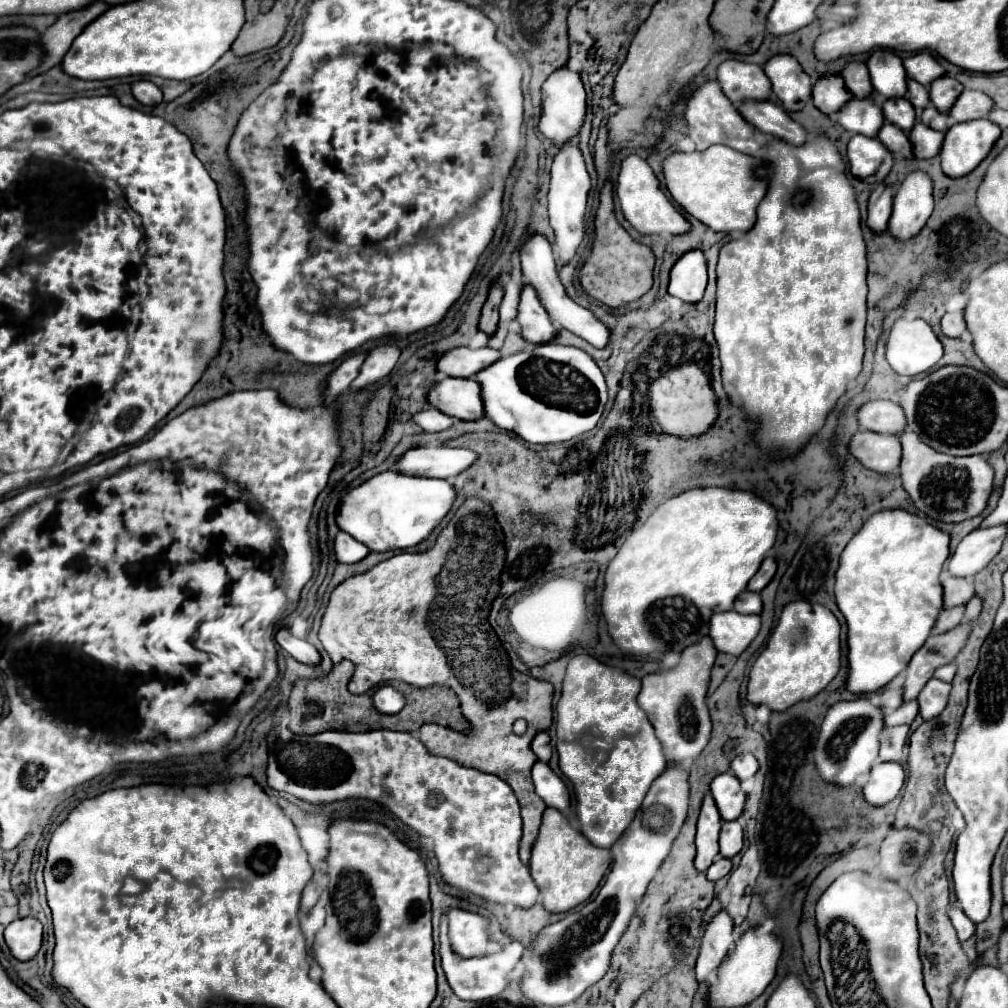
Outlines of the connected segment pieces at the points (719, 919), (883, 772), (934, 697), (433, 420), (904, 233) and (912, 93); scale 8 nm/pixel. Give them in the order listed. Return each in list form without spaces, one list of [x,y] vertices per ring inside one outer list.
[[[722,910],[718,916],[712,918],[712,922],[708,924],[704,938],[702,938],[700,956],[698,956],[698,962],[696,962],[698,982],[706,982],[708,974],[720,968],[720,964],[728,956],[728,950],[730,950],[732,944],[734,944],[732,920]]]
[[[880,762],[870,772],[870,780],[864,786],[864,798],[874,806],[886,804],[900,792],[904,778],[906,772],[900,762]]]
[[[928,680],[922,692],[918,694],[918,704],[920,704],[920,716],[924,720],[932,720],[942,714],[942,710],[948,706],[948,696],[950,696],[952,684],[946,684],[942,680]]]
[[[426,408],[414,416],[414,422],[426,432],[442,432],[454,426],[454,418],[442,414],[438,408]]]
[[[924,172],[908,174],[894,196],[894,208],[888,222],[890,236],[902,242],[914,238],[924,228],[932,208],[932,180]]]
[[[908,80],[908,92],[906,92],[906,100],[912,102],[914,108],[926,108],[928,102],[930,102],[930,94],[928,94],[928,88],[914,82],[914,80]]]

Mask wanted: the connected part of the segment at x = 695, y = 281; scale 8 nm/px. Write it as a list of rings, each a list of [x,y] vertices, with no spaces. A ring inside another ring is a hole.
[[[700,250],[686,252],[670,272],[670,296],[676,296],[684,302],[700,302],[706,290],[706,258]]]

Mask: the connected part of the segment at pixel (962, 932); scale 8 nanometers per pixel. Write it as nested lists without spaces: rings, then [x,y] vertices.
[[[952,906],[950,912],[948,912],[948,916],[950,916],[950,920],[952,920],[952,924],[954,924],[956,932],[958,932],[958,940],[960,940],[960,942],[968,940],[968,938],[976,932],[974,922],[972,922],[958,906]]]

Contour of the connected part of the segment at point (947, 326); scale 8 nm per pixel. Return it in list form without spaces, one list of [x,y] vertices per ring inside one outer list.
[[[948,312],[942,318],[942,332],[946,336],[960,336],[966,330],[964,314],[962,312]]]

